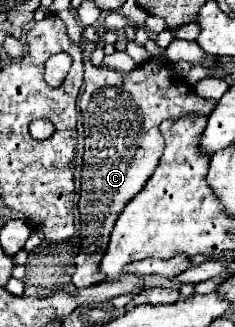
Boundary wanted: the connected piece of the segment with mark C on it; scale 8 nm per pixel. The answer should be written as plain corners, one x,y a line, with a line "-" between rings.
149,59
135,67
131,73
117,73
107,67
95,67
91,61
85,61
85,83
79,99
85,127
85,157
83,157
83,177
81,177
81,199
79,199
79,215
81,215
81,249
75,257
75,287
89,287
107,279
99,271
99,259
103,259
109,235
113,225
125,205
143,189
147,179
153,175
157,161
163,153
163,135
159,131
159,123
165,119
181,119
191,113
209,115
215,107
213,99
199,97
187,81
177,77
169,61

